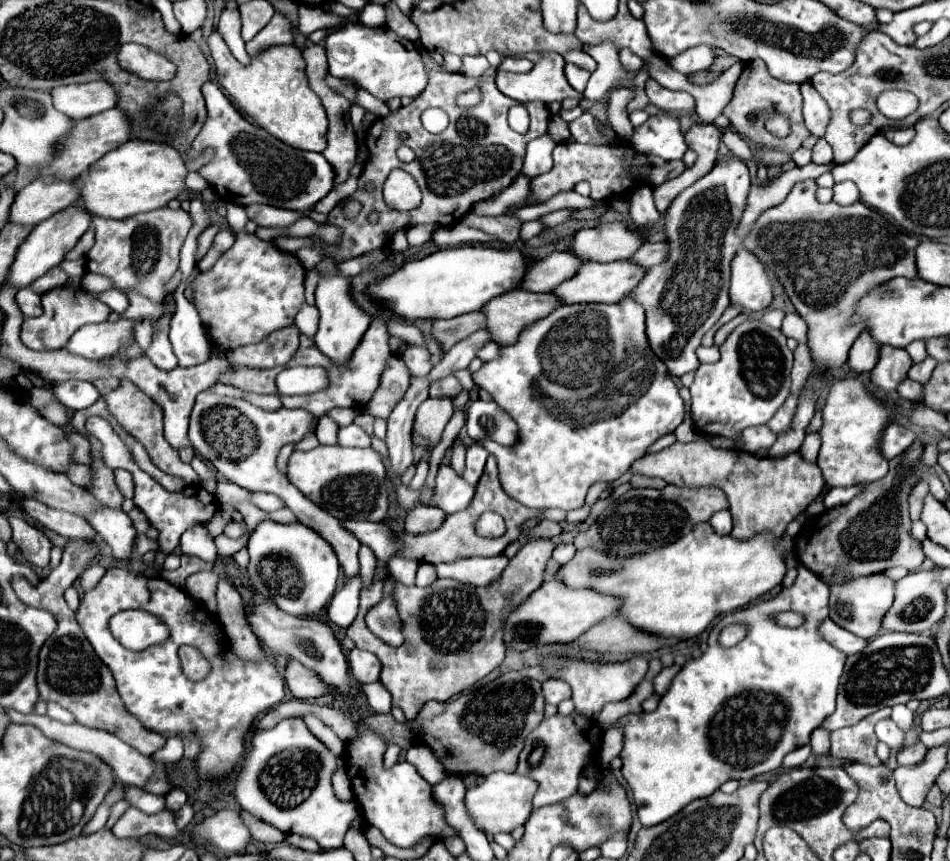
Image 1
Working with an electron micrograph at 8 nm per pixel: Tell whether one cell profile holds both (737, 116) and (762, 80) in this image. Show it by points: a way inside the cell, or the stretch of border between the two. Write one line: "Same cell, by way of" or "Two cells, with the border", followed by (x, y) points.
Same cell, by way of (755, 93)

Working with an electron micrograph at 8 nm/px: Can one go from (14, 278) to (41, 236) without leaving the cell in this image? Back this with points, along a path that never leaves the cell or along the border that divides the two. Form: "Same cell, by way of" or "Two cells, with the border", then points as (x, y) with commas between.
Same cell, by way of (29, 257)

